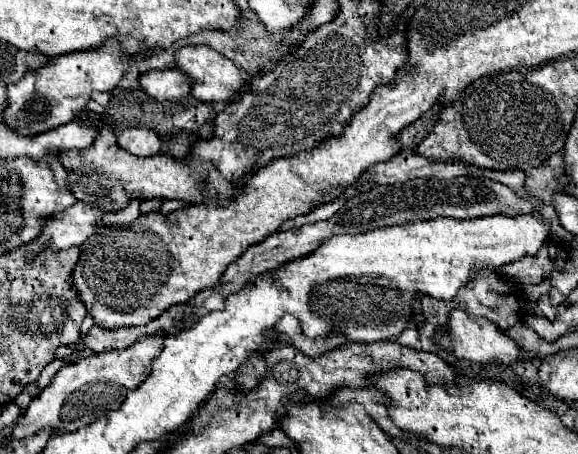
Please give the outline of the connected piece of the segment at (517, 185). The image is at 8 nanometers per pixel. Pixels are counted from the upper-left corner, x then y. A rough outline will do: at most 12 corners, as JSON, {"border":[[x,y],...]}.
{"border":[[483,170],[483,174],[497,180],[509,188],[513,188],[519,196],[525,194],[525,174],[521,170],[515,172],[497,172],[497,170]]}

